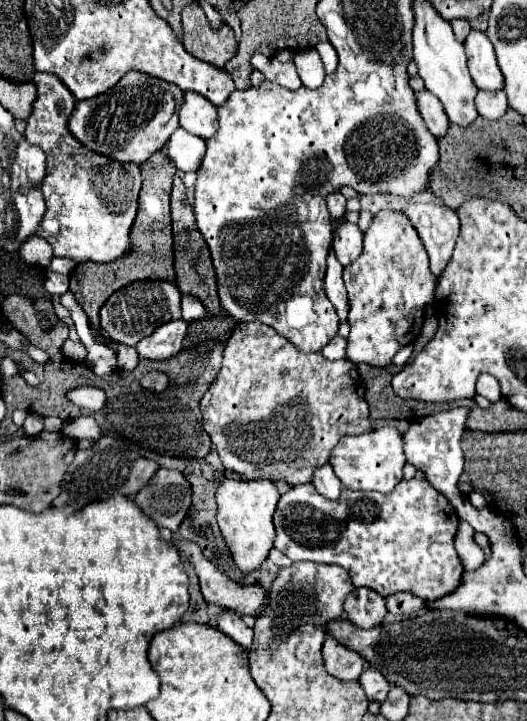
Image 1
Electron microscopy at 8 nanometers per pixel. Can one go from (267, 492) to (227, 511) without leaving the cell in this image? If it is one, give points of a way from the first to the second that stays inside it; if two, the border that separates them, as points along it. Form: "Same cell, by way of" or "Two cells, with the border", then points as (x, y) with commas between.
Same cell, by way of (247, 501)

